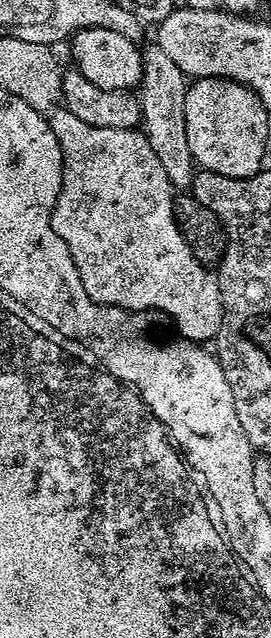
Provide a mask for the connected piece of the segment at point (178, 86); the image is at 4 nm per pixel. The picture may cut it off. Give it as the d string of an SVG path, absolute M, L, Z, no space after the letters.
M158 49L146 56L143 65L143 82L137 88L141 130L143 136L153 145L153 153L165 168L165 177L169 177L172 188L190 188L197 170L197 164L189 149L189 137L185 133L185 97L189 86L188 76L177 65L165 57Z

